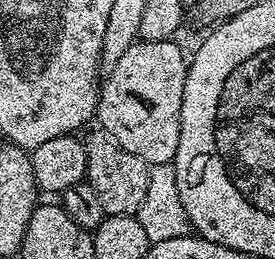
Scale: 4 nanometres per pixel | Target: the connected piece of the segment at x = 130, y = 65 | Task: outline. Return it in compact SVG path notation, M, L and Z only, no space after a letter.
M137 41L122 53L118 65L103 76L95 118L122 149L142 157L149 165L172 163L178 149L182 93L186 89L189 60L176 41Z

